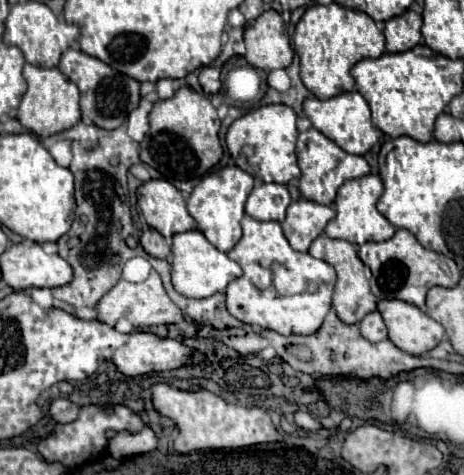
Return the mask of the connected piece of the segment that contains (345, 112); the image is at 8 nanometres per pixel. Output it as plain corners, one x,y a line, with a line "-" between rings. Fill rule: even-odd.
357,90
343,92
339,96
329,98
329,100
309,98
309,100
305,100
303,110
305,110
307,118
313,122
313,128
319,128
319,132
323,132
325,136
331,136
331,140
335,140
335,144
339,144
339,148
343,148
345,152
363,156
379,140
379,128
375,128
375,124
371,120
369,104
365,102
365,98

